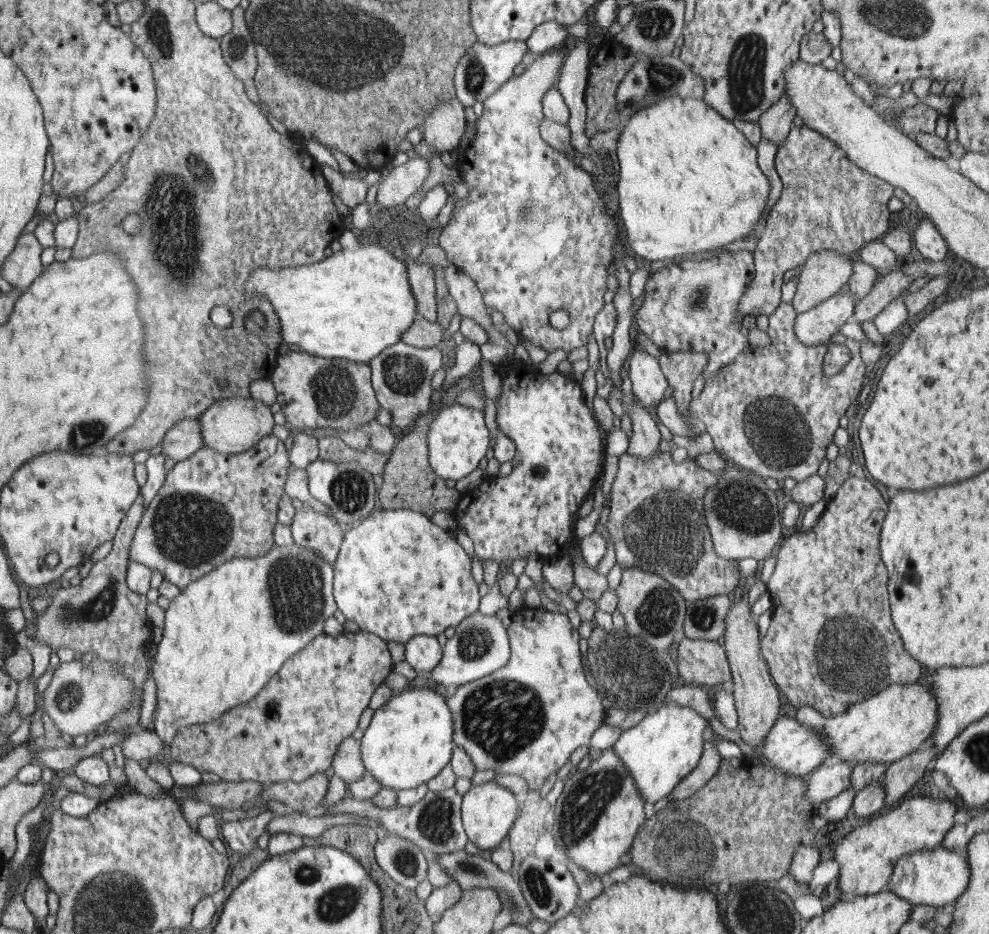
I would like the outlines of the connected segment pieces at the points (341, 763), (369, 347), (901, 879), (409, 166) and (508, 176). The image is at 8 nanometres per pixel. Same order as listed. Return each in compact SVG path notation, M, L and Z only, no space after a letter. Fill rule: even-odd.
M350 736L345 738L337 748L332 768L336 776L340 777L346 784L357 781L367 771L361 757L361 741Z
M351 230L342 234L339 242L342 249L322 262L277 270L257 268L245 282L244 294L247 299L264 298L274 305L279 316L282 342L298 344L300 350L322 358L368 363L383 350L401 341L401 336L419 316L417 301L412 294L407 268L388 252L388 248L381 244L359 244Z
M942 845L932 850L916 851L904 855L893 867L886 889L914 905L946 906L966 890L969 883L970 867L964 856Z
M412 154L411 159L396 166L388 175L382 175L377 200L387 206L404 204L410 196L419 192L430 172L430 162Z
M569 41L561 48L544 53L541 58L526 67L522 75L512 76L495 94L492 94L483 102L484 110L482 116L477 119L475 137L469 150L463 155L464 161L456 164L461 180L469 186L470 195L464 199L460 198L453 210L454 214L451 216L449 223L442 229L438 238L439 245L446 251L449 262L464 274L470 276L478 287L480 294L482 294L482 301L485 302L486 306L489 306L492 310L495 309L502 312L505 316L505 322L510 328L513 328L521 336L525 336L534 346L539 346L550 354L554 350L558 350L558 348L569 353L574 348L587 345L588 337L593 330L596 314L605 305L603 297L608 290L608 266L613 262L613 248L618 228L614 217L606 212L594 175L587 173L582 167L576 166L562 152L558 152L558 150L548 146L539 133L539 126L544 117L542 110L544 93L557 85L561 68L572 47L573 44ZM554 310L566 310L570 314L570 325L566 329L559 330L550 325L548 318Z

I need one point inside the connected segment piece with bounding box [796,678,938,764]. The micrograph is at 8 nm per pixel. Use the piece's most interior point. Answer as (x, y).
(890, 725)

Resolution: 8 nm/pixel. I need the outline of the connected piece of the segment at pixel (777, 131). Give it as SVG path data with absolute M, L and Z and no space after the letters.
M783 94L778 102L775 102L761 117L756 121L761 126L762 139L770 139L774 146L780 146L781 142L789 134L794 126L796 109L791 105L791 100Z

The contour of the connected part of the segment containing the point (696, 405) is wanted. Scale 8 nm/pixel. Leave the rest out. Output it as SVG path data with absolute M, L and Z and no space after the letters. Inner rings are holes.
M782 301L776 307L776 310L770 316L768 316L769 324L767 333L772 340L771 347L747 348L744 352L742 352L742 354L737 356L737 359L734 362L731 362L725 366L726 370L722 369L717 376L711 378L710 380L706 380L701 395L698 398L692 397L690 404L687 407L687 414L681 413L673 396L660 402L657 407L657 414L663 425L671 432L671 434L675 434L676 436L690 437L698 436L704 431L709 432L715 444L714 452L720 453L729 464L738 466L739 468L744 468L745 470L751 471L752 473L762 476L763 478L776 478L776 480L781 483L785 478L794 478L796 481L803 481L807 477L814 475L819 469L820 463L825 459L827 446L833 442L834 432L836 432L836 428L839 427L838 420L840 420L840 418L846 414L847 408L852 403L857 403L856 398L860 394L862 382L864 382L866 374L866 364L862 361L859 355L861 343L856 342L854 339L846 338L840 332L836 333L826 342L820 343L818 345L808 346L803 342L800 342L798 335L794 330L797 316L798 313L793 307L793 304L791 302L785 303ZM829 344L844 344L844 346L847 346L851 352L850 362L833 377L826 377L826 375L822 376L822 364L824 364L824 356L826 356L826 351L828 350Z

